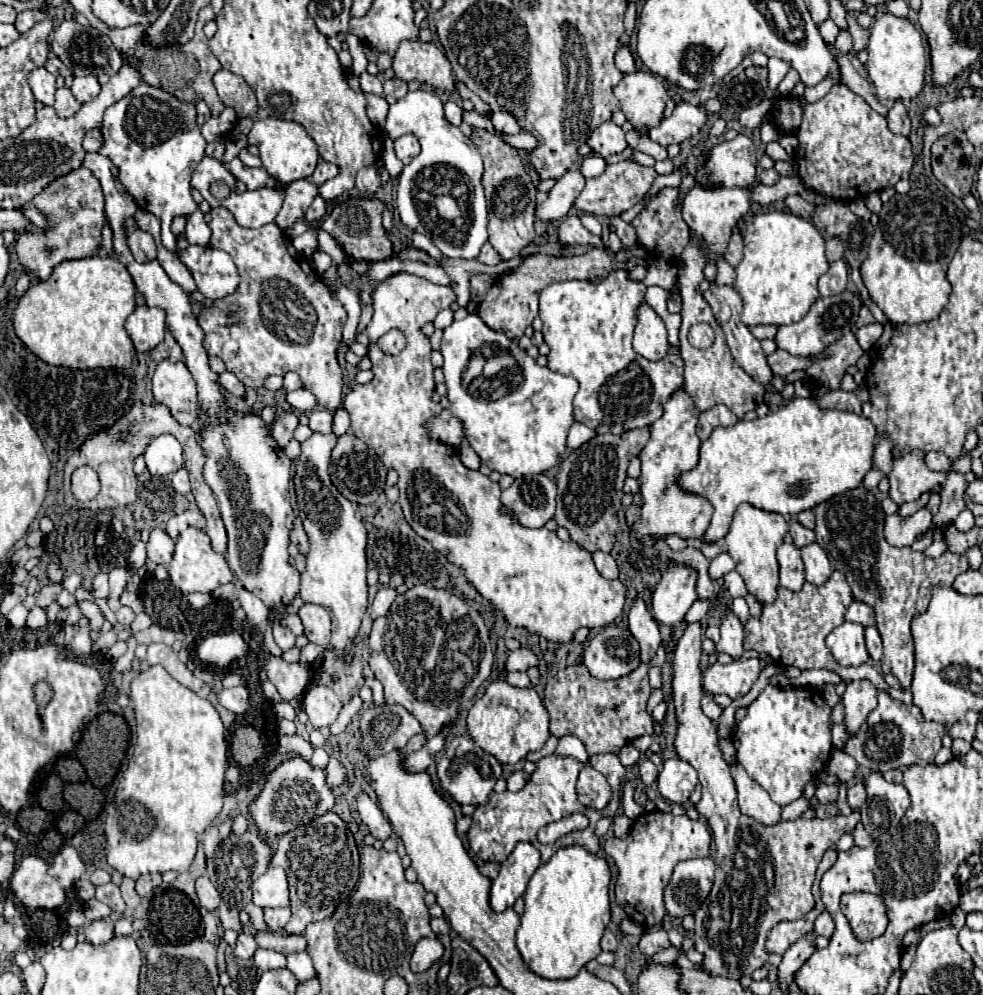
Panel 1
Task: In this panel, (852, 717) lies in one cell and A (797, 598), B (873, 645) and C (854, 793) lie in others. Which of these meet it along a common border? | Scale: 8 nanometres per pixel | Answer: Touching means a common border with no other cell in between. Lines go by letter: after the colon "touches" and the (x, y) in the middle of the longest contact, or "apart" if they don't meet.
A: touches (868, 681)
B: apart
C: apart

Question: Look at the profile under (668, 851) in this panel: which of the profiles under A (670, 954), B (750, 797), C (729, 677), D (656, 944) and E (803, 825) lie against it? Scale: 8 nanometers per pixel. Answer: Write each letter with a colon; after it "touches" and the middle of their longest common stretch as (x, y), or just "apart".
A: apart
B: apart
C: apart
D: touches (653, 928)
E: touches (708, 827)

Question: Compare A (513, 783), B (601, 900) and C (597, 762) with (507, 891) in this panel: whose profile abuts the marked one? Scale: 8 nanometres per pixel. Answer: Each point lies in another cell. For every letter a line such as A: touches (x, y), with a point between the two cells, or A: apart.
A: apart
B: touches (529, 879)
C: touches (525, 841)

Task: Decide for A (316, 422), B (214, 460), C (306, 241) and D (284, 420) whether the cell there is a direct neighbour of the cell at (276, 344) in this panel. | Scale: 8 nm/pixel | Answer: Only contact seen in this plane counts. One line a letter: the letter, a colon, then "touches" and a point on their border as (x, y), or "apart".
A: touches (326, 408)
B: touches (203, 337)
C: touches (297, 250)
D: apart

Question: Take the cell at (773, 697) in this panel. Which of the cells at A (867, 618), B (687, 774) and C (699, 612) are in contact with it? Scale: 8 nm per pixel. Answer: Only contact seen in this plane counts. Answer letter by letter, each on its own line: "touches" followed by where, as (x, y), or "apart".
A: apart
B: apart
C: apart

